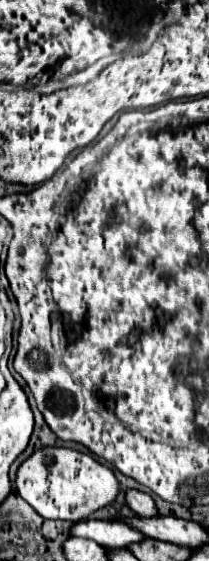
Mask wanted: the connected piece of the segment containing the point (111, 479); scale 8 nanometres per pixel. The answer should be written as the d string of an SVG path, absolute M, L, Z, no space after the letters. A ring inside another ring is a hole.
M44 447L36 451L30 459L26 459L18 469L16 489L20 497L30 503L34 511L44 519L66 521L78 521L88 517L90 513L110 505L120 493L118 479L108 465L102 465L86 453L66 447ZM48 457L52 459L50 465L46 465Z

